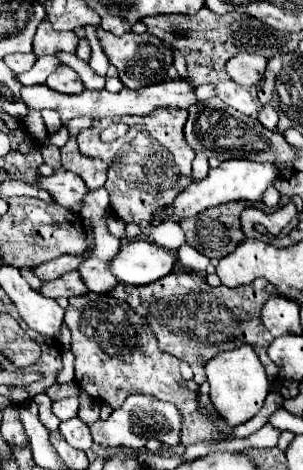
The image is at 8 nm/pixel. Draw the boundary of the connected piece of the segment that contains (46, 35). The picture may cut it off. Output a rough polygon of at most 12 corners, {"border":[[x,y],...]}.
{"border":[[44,20],[34,36],[34,54],[76,52],[74,32],[54,32]]}

